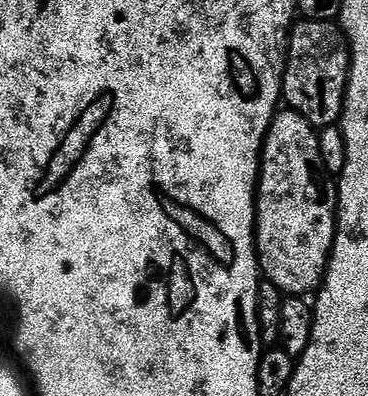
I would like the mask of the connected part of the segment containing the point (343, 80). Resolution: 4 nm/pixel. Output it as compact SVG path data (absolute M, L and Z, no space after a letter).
M299 20L291 27L289 41L287 43L287 67L283 73L283 96L282 101L286 103L290 109L295 110L301 116L305 116L305 120L309 120L312 126L322 128L325 126L334 126L343 117L343 105L345 104L345 96L347 95L347 85L349 84L349 76L351 75L351 48L347 44L347 36L343 33L342 26L335 22L309 22Z

